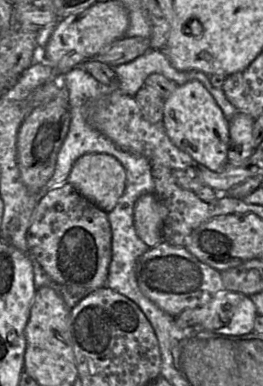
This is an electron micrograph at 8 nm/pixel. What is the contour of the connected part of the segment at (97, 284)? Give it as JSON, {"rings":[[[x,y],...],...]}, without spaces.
{"rings":[[[70,183],[50,189],[36,206],[26,235],[29,257],[34,257],[50,279],[72,294],[86,297],[106,287],[112,259],[108,213],[83,197]]]}

